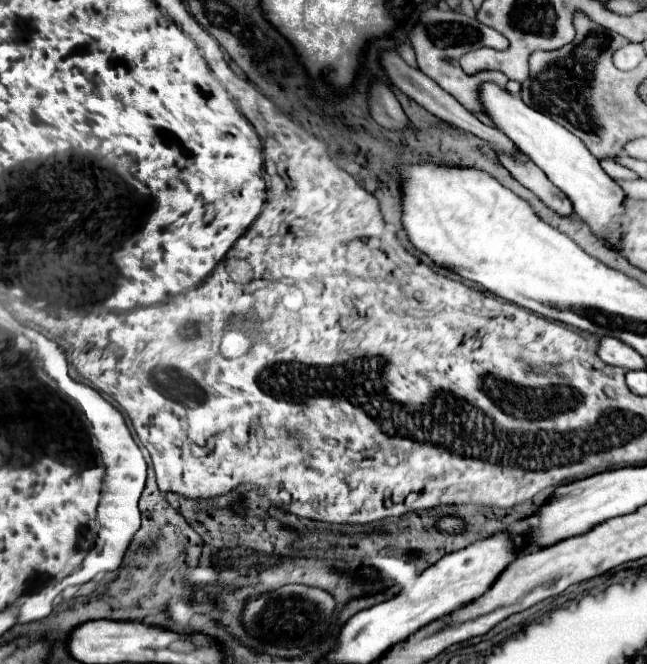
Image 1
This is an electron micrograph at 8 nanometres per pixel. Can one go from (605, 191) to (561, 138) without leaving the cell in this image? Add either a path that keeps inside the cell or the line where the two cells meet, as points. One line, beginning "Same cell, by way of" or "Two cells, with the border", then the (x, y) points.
Same cell, by way of (571, 172)

